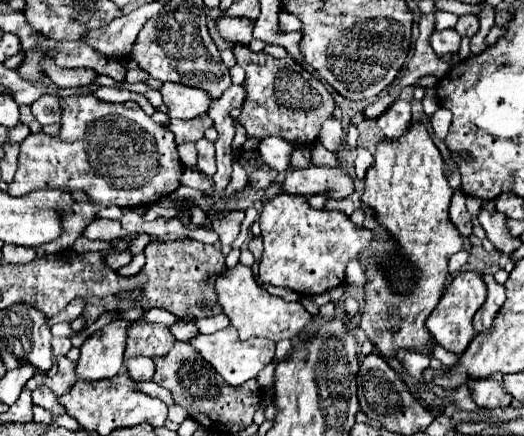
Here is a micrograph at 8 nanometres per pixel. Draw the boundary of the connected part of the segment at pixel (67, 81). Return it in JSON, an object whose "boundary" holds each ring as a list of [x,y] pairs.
{"boundary":[[[46,58],[40,62],[44,73],[52,82],[61,88],[82,87],[90,85],[99,75],[91,69],[67,69],[58,67],[52,59]]]}

